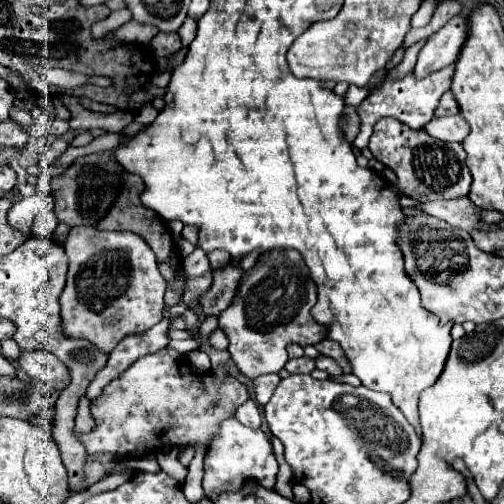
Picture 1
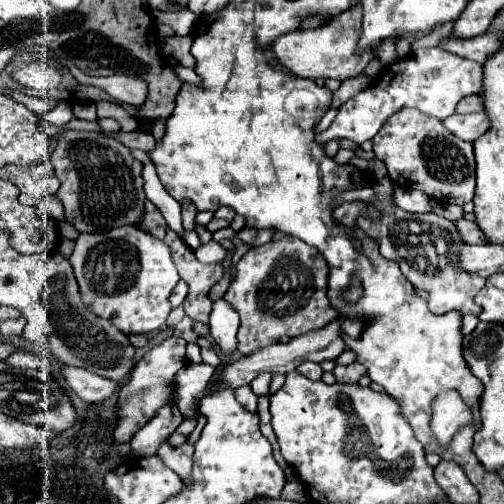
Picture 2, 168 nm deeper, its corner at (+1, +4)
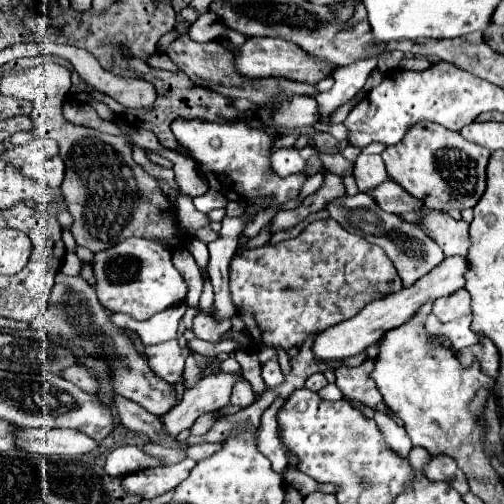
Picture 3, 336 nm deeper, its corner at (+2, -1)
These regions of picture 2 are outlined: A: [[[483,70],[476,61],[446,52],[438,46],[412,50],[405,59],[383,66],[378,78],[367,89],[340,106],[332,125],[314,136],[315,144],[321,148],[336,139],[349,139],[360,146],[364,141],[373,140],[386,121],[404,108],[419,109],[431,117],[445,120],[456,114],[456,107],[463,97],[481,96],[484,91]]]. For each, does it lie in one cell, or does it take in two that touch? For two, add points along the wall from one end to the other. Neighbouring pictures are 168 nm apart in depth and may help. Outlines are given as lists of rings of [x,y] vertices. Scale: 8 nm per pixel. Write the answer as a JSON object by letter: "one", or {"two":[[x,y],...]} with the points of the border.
{"A":"one"}

